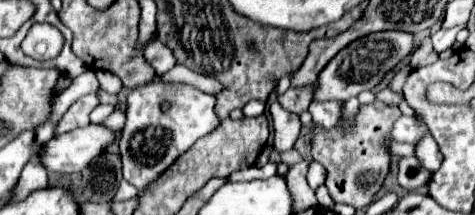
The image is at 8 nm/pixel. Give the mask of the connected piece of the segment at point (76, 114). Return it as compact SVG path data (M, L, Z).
M98 91L94 93L88 93L84 97L80 97L76 103L70 105L70 109L60 117L56 129L54 129L54 135L60 135L64 131L70 131L70 129L76 129L76 127L82 127L82 125L88 125L90 123L90 113L92 109L98 105Z

